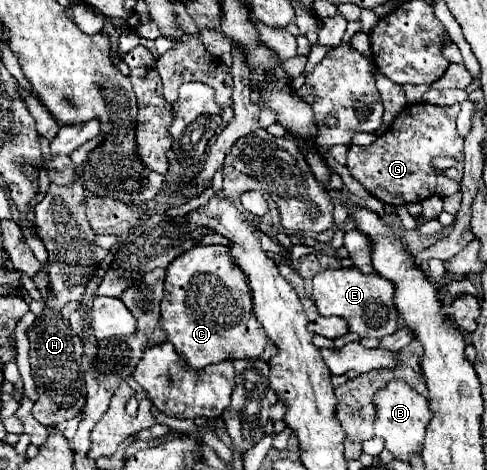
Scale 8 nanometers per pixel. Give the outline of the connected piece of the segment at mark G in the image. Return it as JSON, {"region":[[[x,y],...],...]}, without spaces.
{"region":[[[415,104],[409,106],[391,128],[381,134],[369,146],[351,146],[347,154],[347,168],[375,198],[385,204],[399,206],[411,202],[423,202],[435,194],[435,168],[433,160],[439,156],[449,156],[457,160],[457,166],[447,168],[443,174],[459,180],[463,176],[463,140],[455,130],[455,118],[459,114],[459,104],[453,106],[433,106],[433,104]]]}

